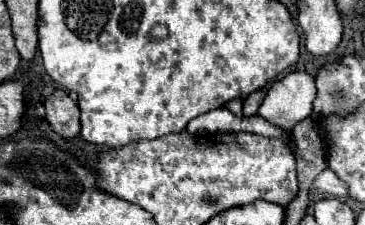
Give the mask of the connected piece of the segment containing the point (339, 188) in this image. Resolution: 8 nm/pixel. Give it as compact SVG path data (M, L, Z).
M327 168L319 174L319 190L327 192L327 194L333 194L337 198L349 198L349 192L347 192L345 184L335 176L335 172L331 168Z

